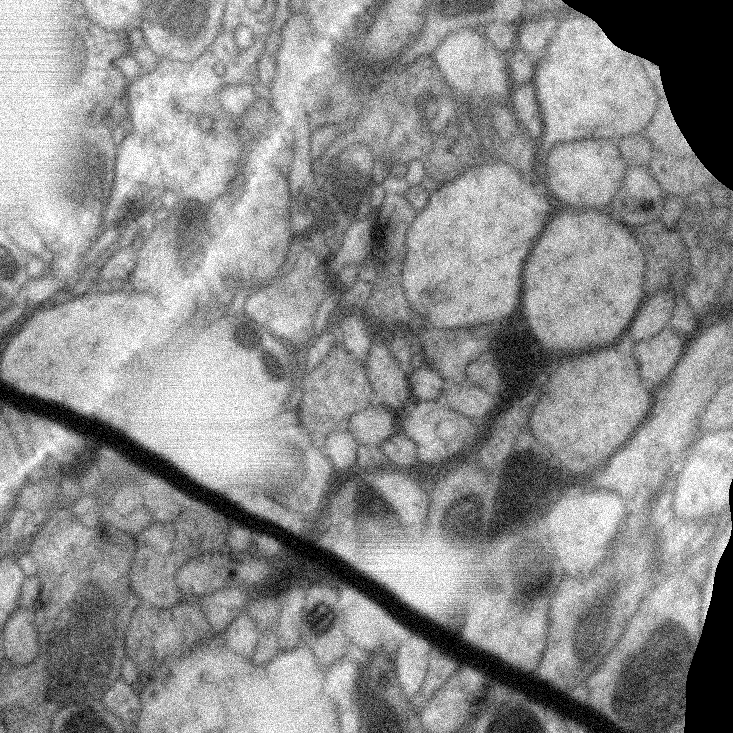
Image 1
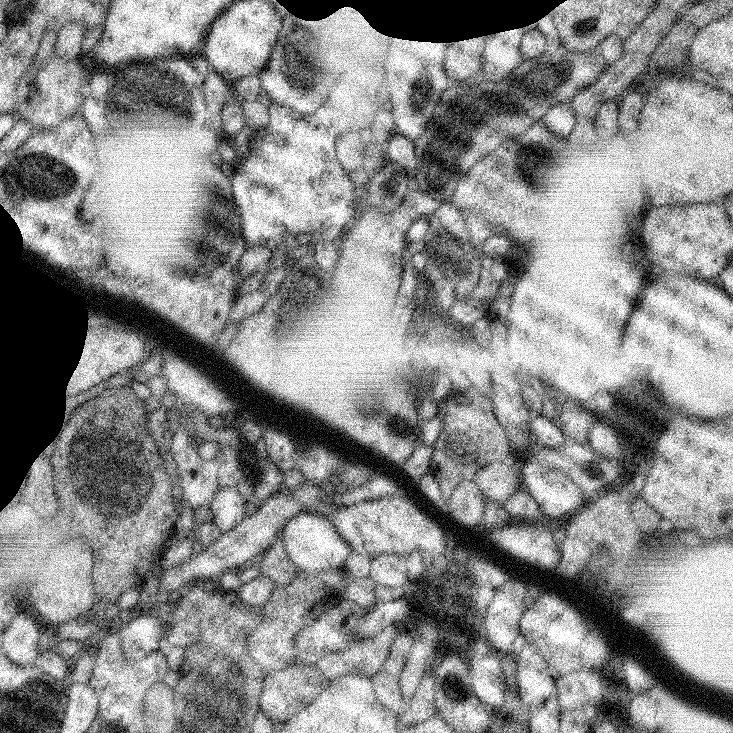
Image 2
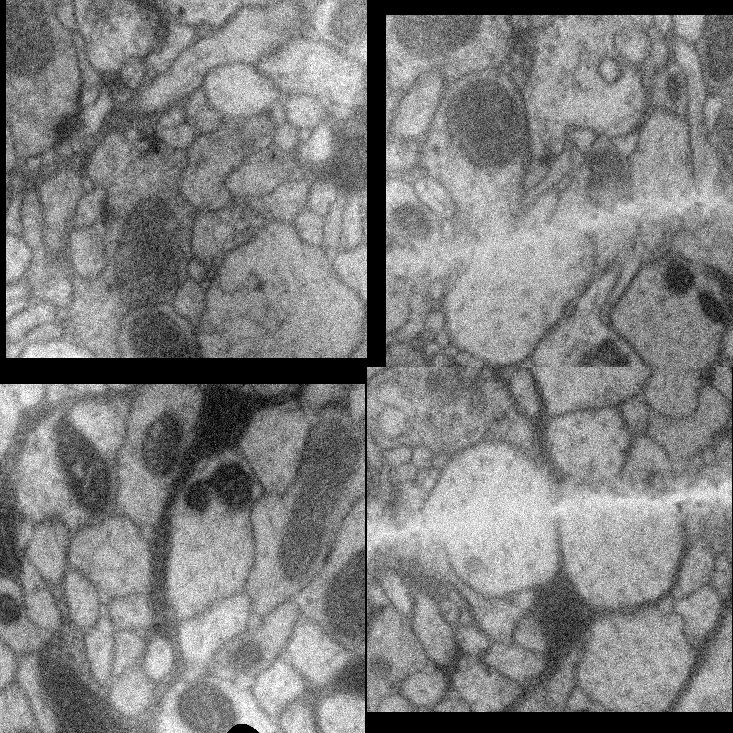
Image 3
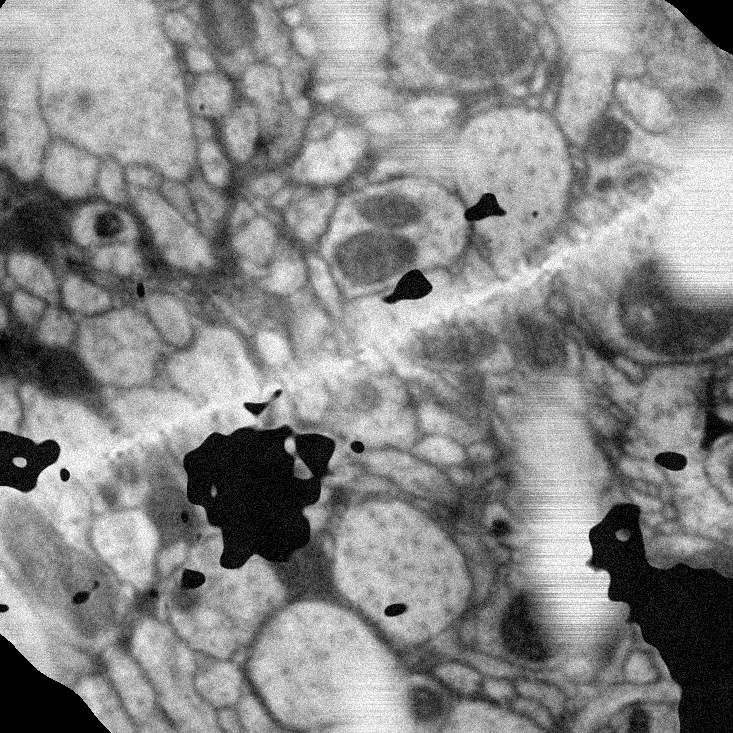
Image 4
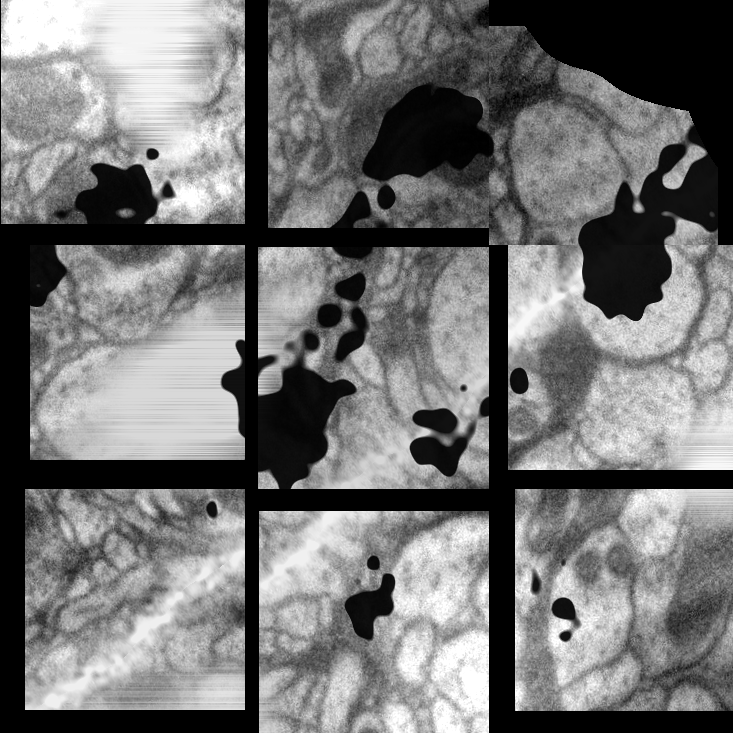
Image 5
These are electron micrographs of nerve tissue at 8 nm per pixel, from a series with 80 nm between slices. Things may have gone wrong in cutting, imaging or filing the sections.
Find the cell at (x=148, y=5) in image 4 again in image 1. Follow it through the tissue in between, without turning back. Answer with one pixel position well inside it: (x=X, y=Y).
(x=210, y=720)

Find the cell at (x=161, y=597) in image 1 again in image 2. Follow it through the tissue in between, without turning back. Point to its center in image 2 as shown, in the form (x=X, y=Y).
(x=291, y=609)

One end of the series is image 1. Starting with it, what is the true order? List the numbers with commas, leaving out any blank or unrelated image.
1, 3, 2, 5, 4

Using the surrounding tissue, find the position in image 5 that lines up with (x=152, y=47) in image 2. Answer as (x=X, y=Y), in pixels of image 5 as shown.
(x=44, y=50)

